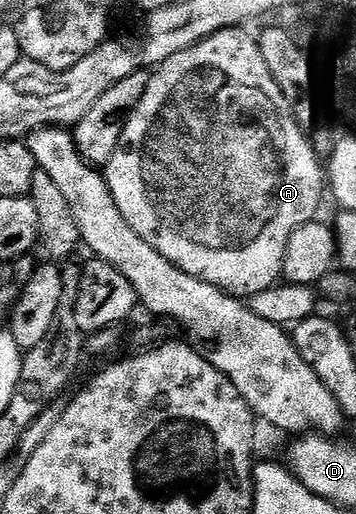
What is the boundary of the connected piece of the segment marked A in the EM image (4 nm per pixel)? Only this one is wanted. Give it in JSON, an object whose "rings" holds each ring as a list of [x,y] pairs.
{"rings":[[[229,28],[212,34],[204,42],[192,46],[188,50],[180,50],[180,54],[168,58],[168,62],[157,65],[153,69],[148,90],[144,98],[136,106],[136,110],[126,120],[124,134],[120,134],[120,146],[116,146],[116,154],[104,166],[104,175],[108,182],[108,190],[112,190],[112,198],[116,198],[116,206],[120,214],[124,214],[124,222],[152,246],[168,262],[180,266],[188,274],[200,278],[204,282],[212,282],[212,286],[223,288],[232,296],[249,298],[279,283],[284,266],[284,250],[288,246],[288,238],[300,226],[319,215],[318,207],[322,204],[322,188],[324,192],[324,164],[318,161],[314,148],[310,145],[307,133],[296,122],[290,109],[290,103],[284,98],[280,86],[272,78],[268,66],[264,66],[264,58],[258,49],[258,41],[249,36],[242,28]]]}

